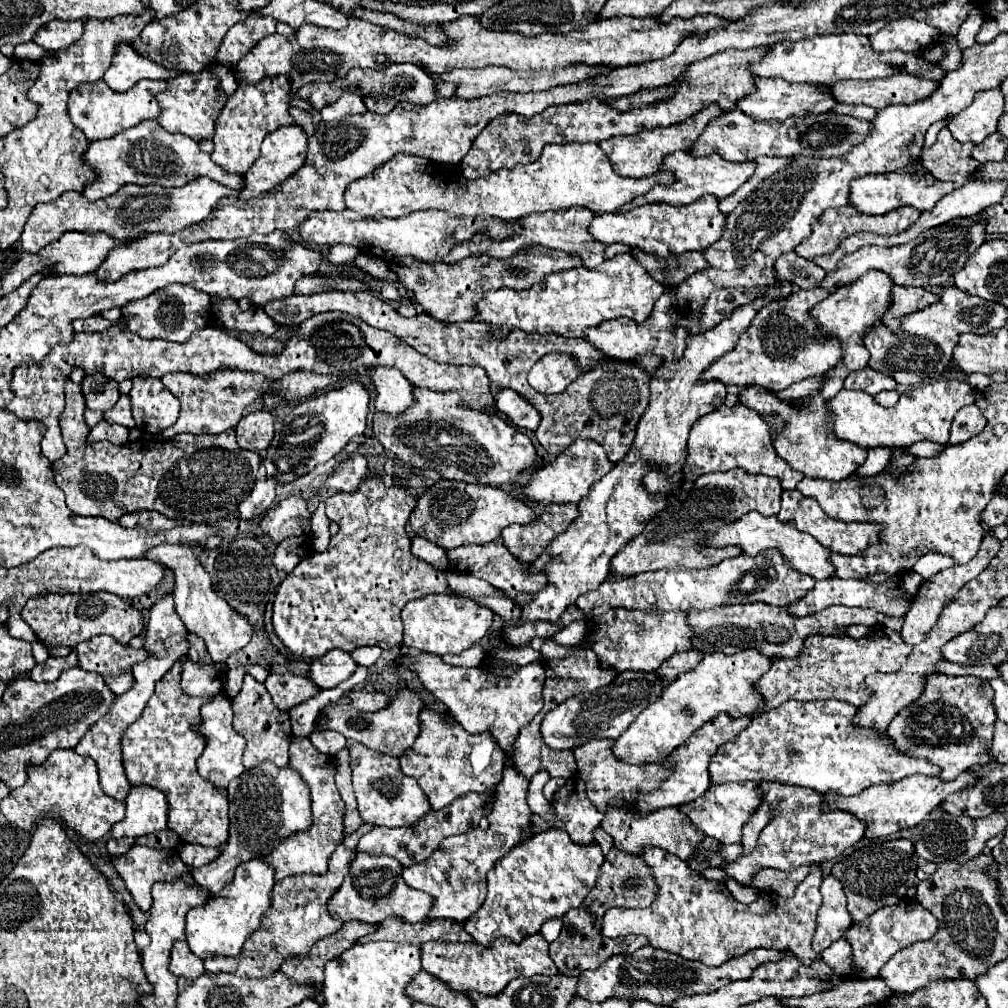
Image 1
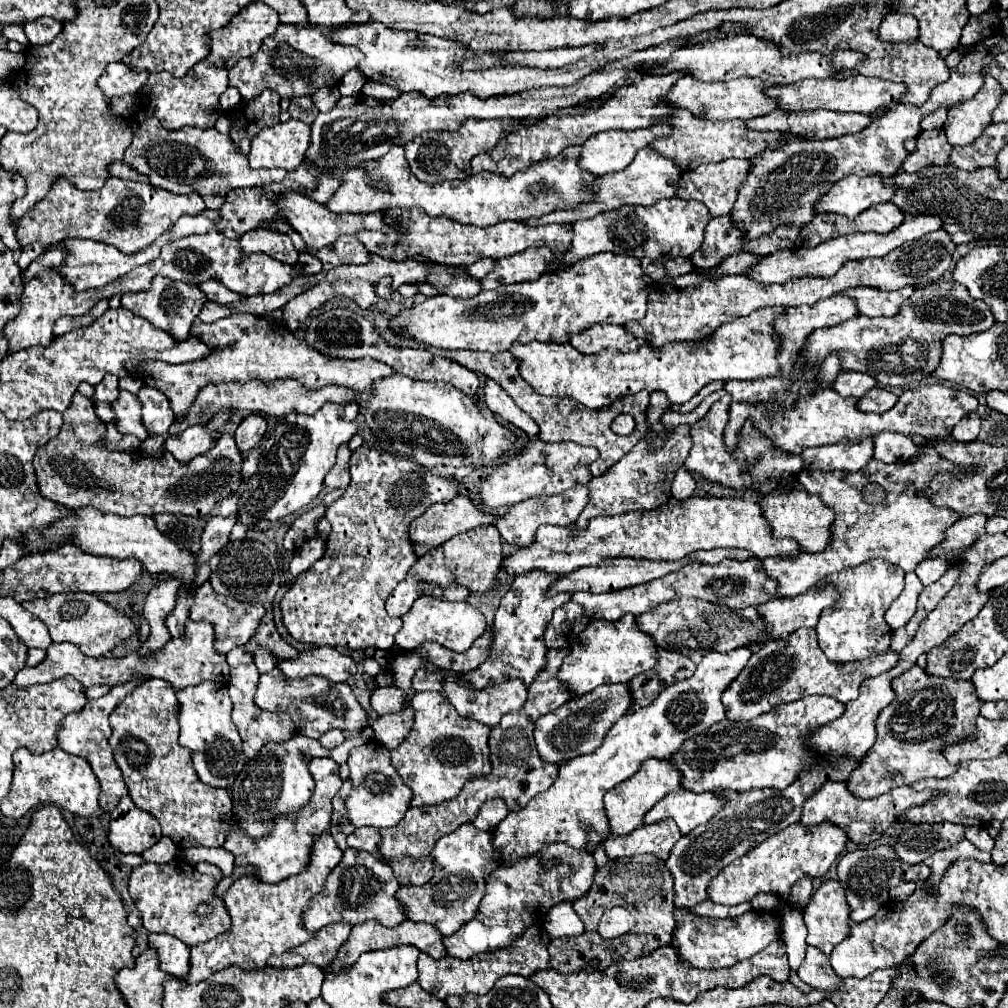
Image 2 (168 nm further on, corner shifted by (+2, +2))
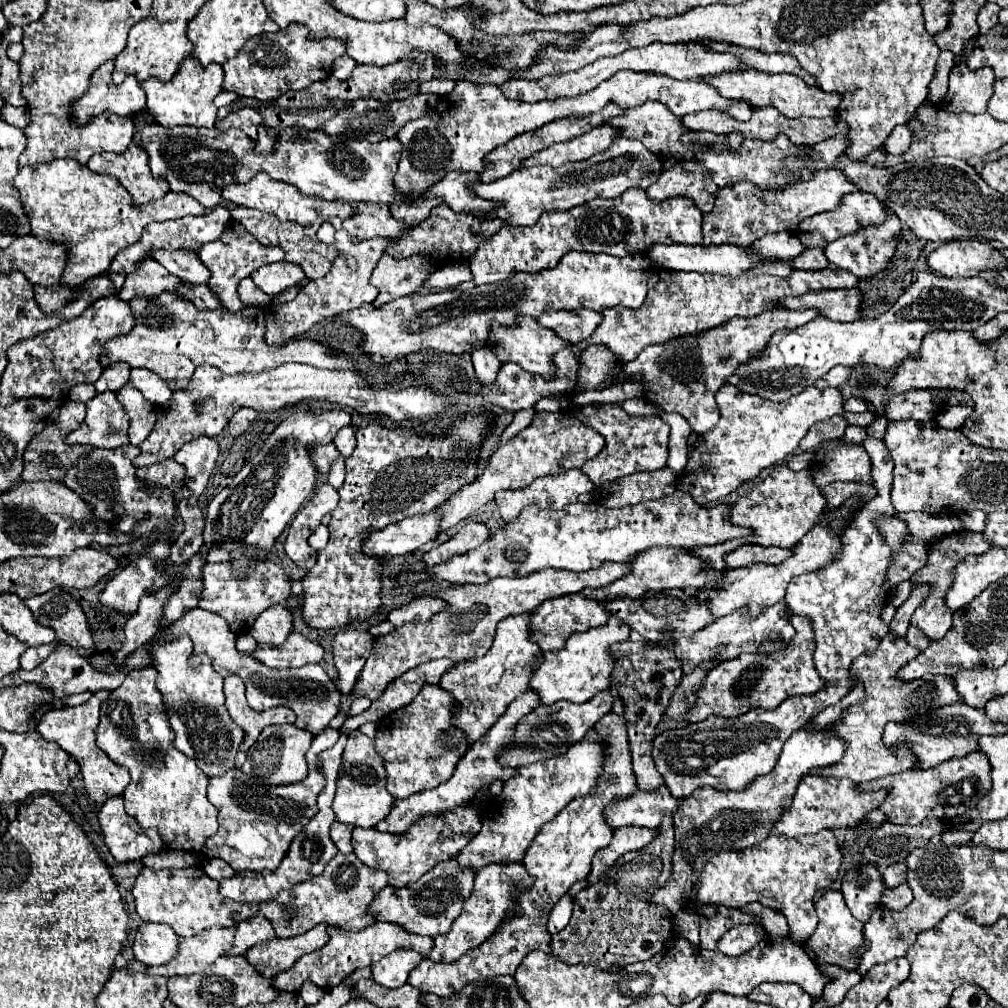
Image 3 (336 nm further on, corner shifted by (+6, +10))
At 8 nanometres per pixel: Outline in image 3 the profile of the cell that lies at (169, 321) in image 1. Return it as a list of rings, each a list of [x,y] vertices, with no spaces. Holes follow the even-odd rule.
[[[145,258],[133,274],[125,276],[125,284],[119,296],[127,302],[137,296],[157,298],[157,294],[163,292],[171,292],[179,296],[179,286],[181,286],[181,278],[169,274],[157,260]]]

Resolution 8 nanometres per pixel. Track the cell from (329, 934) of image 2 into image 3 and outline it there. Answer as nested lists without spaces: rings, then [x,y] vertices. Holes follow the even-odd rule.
[[[321,924],[315,926],[313,930],[301,934],[301,936],[293,936],[293,938],[273,938],[267,944],[261,946],[253,946],[245,958],[265,976],[275,976],[279,972],[289,970],[299,956],[309,954],[319,950],[321,946],[325,946],[325,942],[329,942],[329,926]]]

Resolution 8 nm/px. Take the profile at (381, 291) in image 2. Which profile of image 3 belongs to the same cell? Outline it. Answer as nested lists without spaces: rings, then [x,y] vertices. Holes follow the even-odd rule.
[[[383,256],[371,274],[371,284],[379,290],[373,306],[383,306],[401,296],[413,294],[439,266],[441,264],[429,256],[413,256],[405,260]]]

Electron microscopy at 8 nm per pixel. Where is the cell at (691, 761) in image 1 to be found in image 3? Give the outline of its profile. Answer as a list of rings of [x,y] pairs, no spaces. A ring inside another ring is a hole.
[[[609,712],[609,714],[605,714],[605,718],[601,718],[597,722],[595,732],[597,734],[605,734],[605,740],[607,740],[607,760],[605,760],[605,768],[603,768],[603,774],[599,778],[599,784],[597,784],[595,792],[591,792],[587,796],[579,796],[573,802],[569,802],[557,814],[555,820],[551,820],[549,824],[545,824],[541,828],[541,832],[533,840],[533,844],[527,848],[525,858],[523,858],[523,864],[525,864],[527,872],[531,876],[535,876],[535,884],[527,892],[521,892],[519,894],[519,898],[517,898],[517,916],[507,918],[489,940],[485,940],[477,948],[465,952],[455,962],[439,964],[439,962],[433,962],[431,958],[423,958],[423,962],[417,968],[413,968],[411,974],[409,974],[409,980],[407,982],[411,986],[419,988],[421,992],[433,992],[433,994],[445,998],[445,996],[451,996],[455,992],[461,992],[469,982],[475,982],[477,978],[493,978],[493,976],[501,976],[501,974],[515,974],[515,968],[521,964],[523,956],[527,952],[531,952],[531,950],[549,952],[549,938],[551,936],[547,932],[547,920],[551,908],[557,904],[557,900],[563,894],[567,894],[567,890],[569,890],[569,886],[573,882],[577,882],[577,880],[581,880],[581,878],[585,878],[589,874],[593,854],[599,848],[605,848],[611,842],[611,838],[613,838],[613,828],[605,822],[605,806],[609,806],[609,802],[613,802],[613,800],[629,798],[629,796],[633,796],[637,792],[637,778],[635,778],[633,766],[631,766],[631,748],[629,748],[629,740],[627,740],[627,734],[625,734],[625,720],[621,716],[617,716],[615,712]]]

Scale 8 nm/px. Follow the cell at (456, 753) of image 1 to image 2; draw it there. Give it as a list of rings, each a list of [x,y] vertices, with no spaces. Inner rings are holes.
[[[417,692],[411,700],[415,722],[403,742],[391,750],[391,764],[411,788],[411,806],[429,806],[453,800],[463,784],[481,774],[489,774],[489,726],[461,718],[441,692]]]

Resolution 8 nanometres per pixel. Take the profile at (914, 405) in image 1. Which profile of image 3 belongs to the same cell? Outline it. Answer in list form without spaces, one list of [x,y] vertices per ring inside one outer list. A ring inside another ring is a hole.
[[[723,386],[717,392],[719,422],[713,430],[707,430],[703,442],[693,450],[681,476],[677,476],[677,488],[689,492],[695,502],[709,506],[723,496],[731,494],[745,480],[757,478],[757,474],[773,464],[783,462],[797,450],[801,438],[809,428],[821,420],[843,416],[853,426],[867,428],[875,418],[873,412],[853,414],[843,408],[843,392],[839,388],[815,388],[809,386],[801,394],[785,402],[769,402],[757,394],[745,394],[737,386]]]

